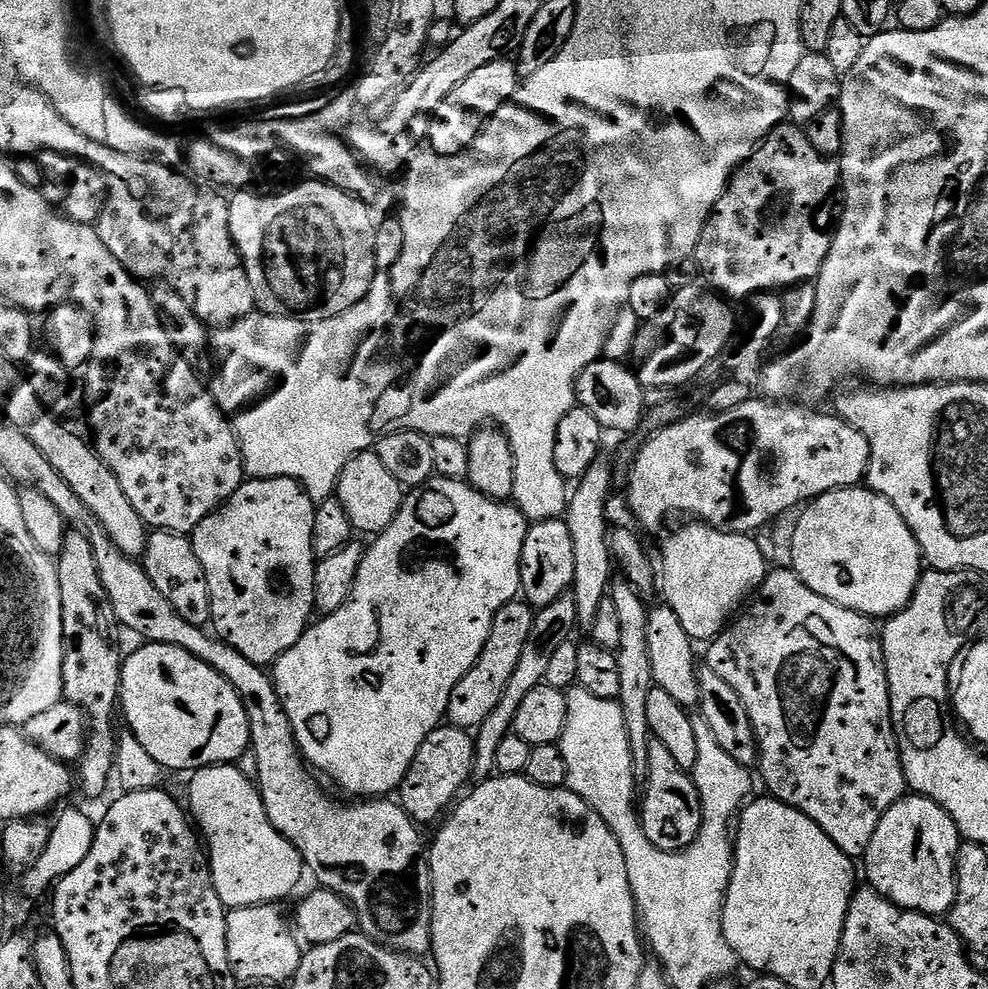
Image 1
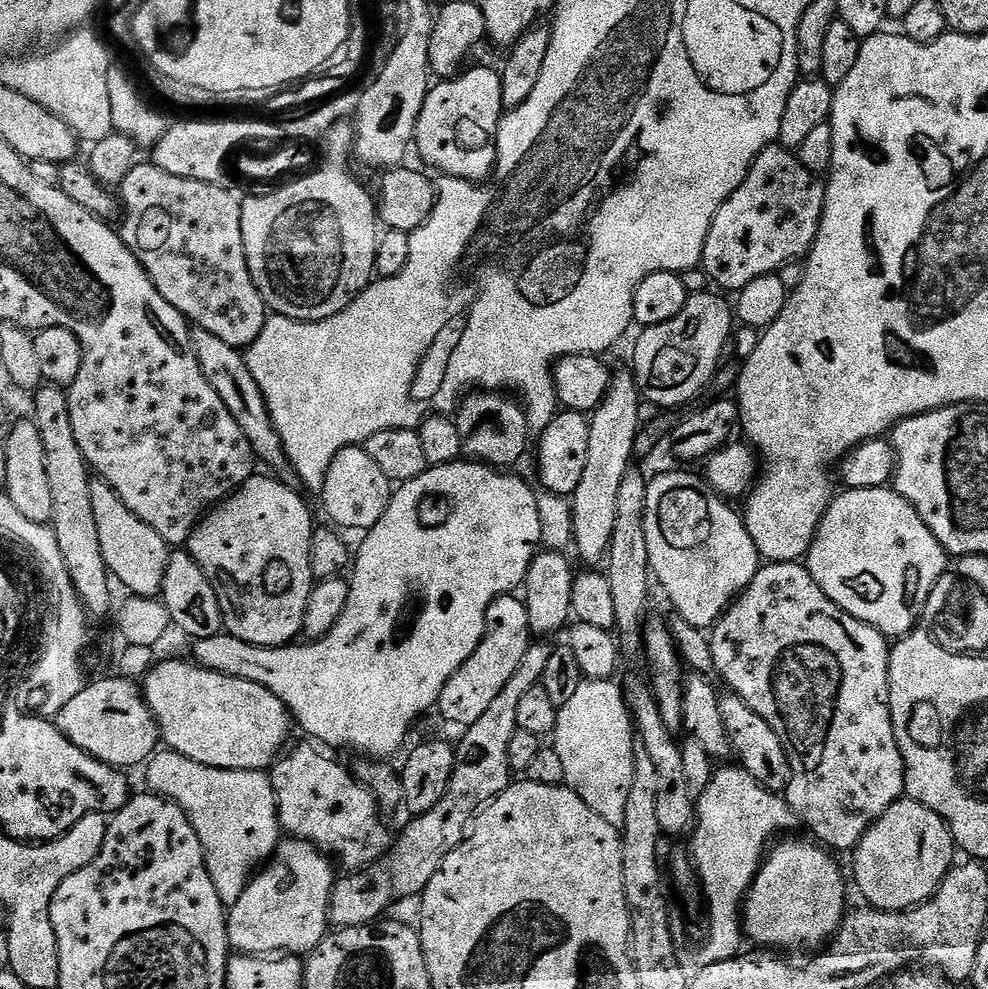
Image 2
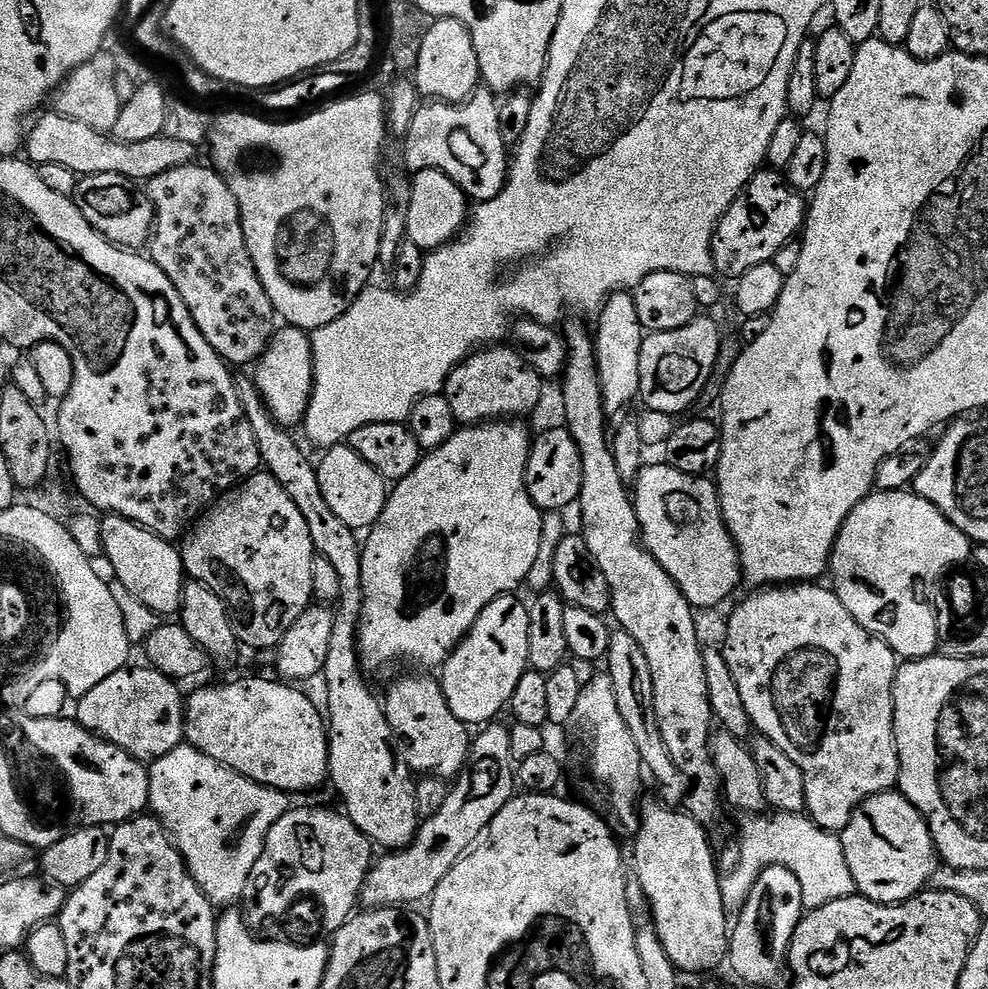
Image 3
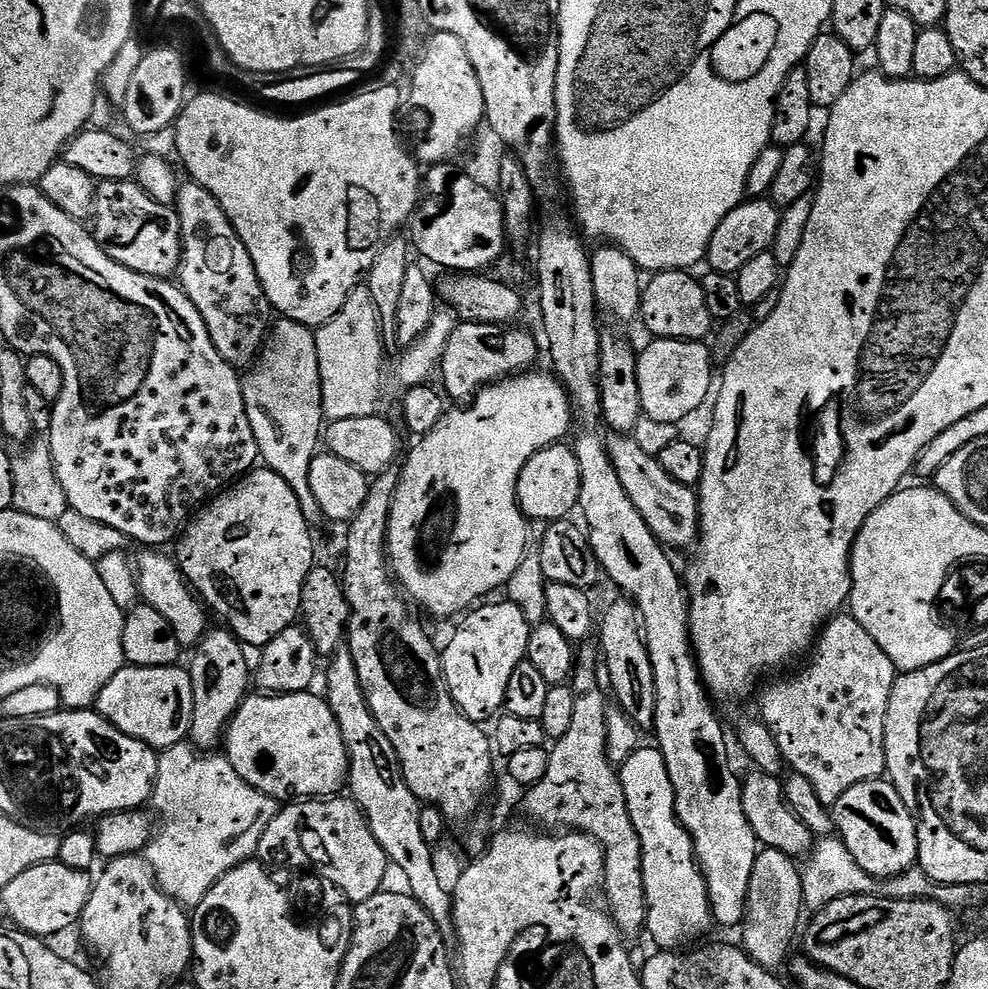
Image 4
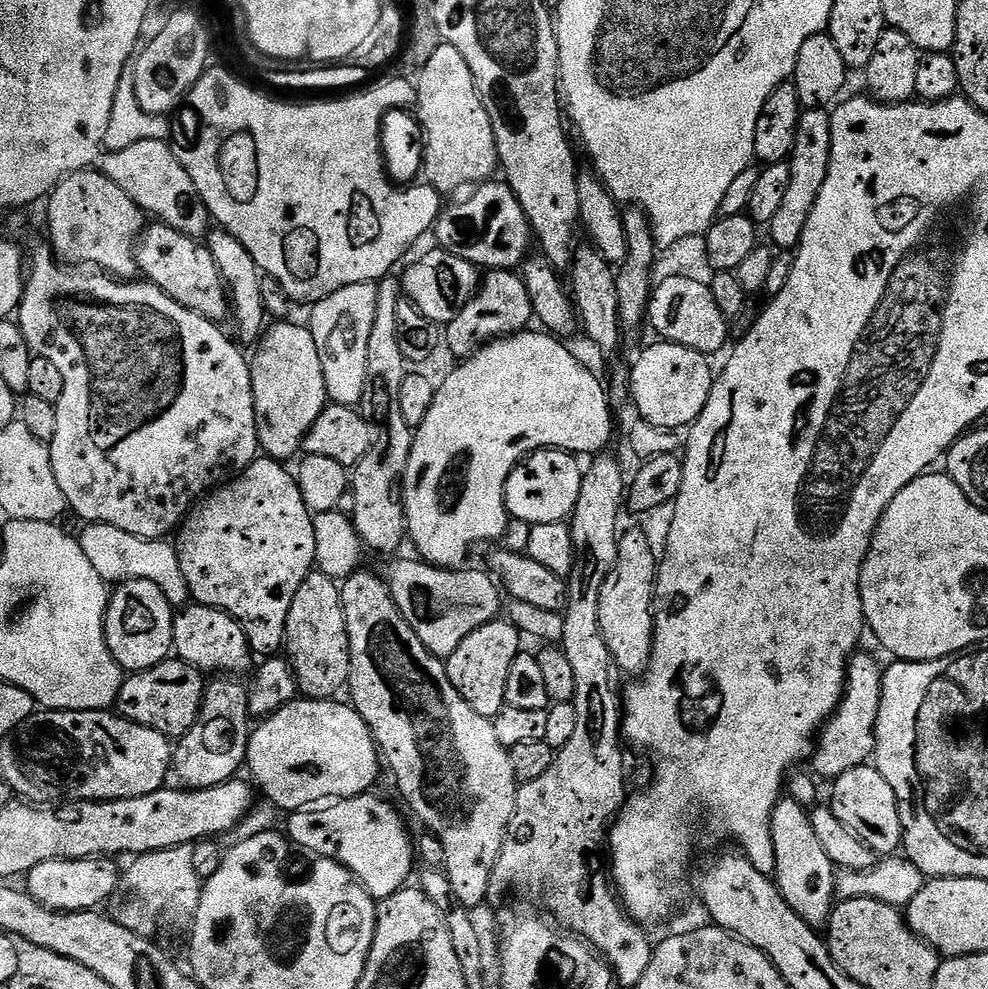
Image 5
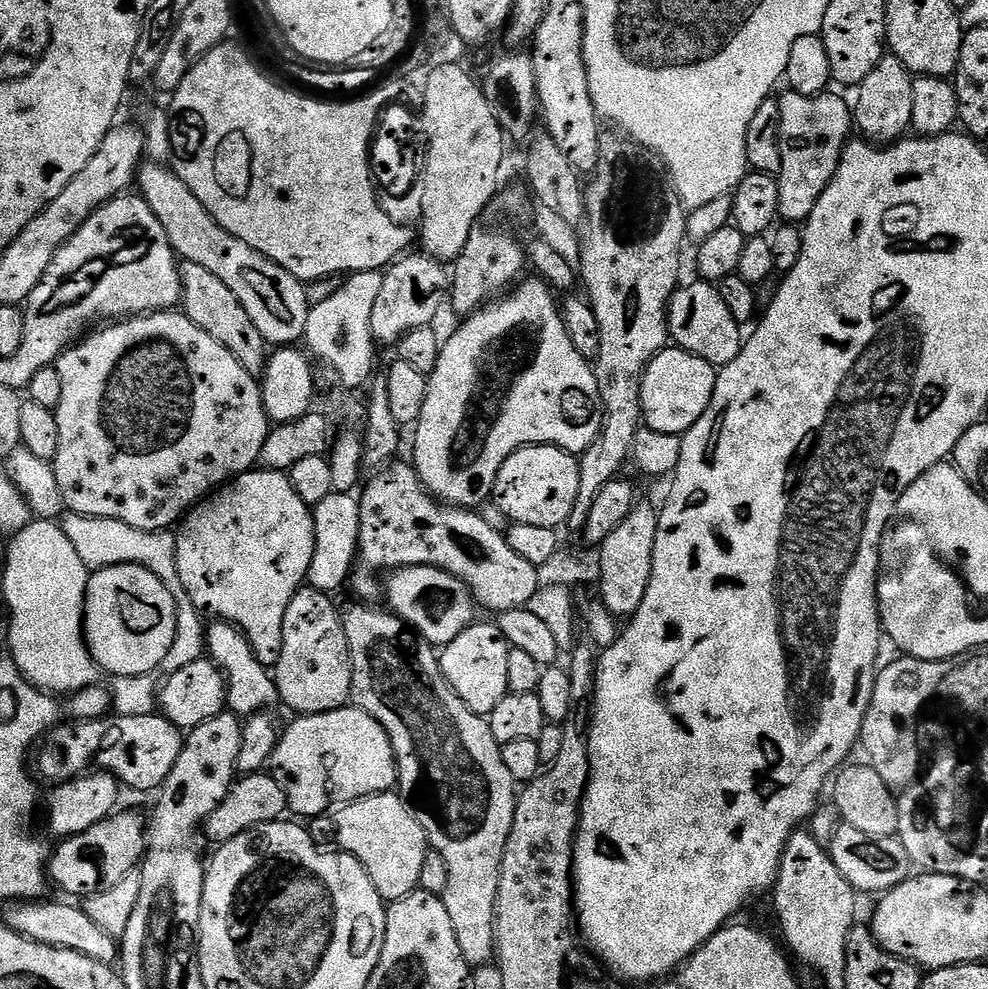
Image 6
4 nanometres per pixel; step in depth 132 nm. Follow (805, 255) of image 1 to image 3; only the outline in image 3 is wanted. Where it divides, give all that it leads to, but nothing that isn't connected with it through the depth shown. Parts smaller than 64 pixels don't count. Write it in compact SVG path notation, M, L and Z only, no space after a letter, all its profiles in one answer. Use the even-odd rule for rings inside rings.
M757 171L752 177L712 235L712 261L721 277L739 278L753 266L775 261L778 250L801 235L806 219L805 197L789 186L779 171L764 171Z

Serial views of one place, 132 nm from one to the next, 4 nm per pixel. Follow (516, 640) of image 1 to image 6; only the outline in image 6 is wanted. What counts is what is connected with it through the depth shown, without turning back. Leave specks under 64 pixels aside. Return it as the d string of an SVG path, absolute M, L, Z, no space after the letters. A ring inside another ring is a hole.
M474 622L469 628L462 630L462 634L458 634L458 638L454 638L454 642L443 645L442 651L439 653L442 674L448 679L448 684L458 694L458 698L462 698L462 702L466 702L470 711L487 717L494 710L494 706L498 706L498 702L502 702L502 698L508 695L506 658L509 647L507 638L504 637L499 623L496 622L492 622L492 624Z

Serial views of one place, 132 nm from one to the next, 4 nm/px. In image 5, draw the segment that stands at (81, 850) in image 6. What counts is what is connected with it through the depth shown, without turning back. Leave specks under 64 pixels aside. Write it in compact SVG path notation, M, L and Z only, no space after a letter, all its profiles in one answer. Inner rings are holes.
M108 858L91 860L51 860L34 866L26 874L26 891L47 908L56 912L90 912L99 909L103 900L111 901L122 884L122 872Z

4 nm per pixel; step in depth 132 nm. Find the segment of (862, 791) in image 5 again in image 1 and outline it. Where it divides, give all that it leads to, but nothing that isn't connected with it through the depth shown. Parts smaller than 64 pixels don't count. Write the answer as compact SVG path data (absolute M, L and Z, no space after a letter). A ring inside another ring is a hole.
M908 794L890 806L882 822L878 822L878 830L874 830L874 838L870 838L870 846L862 857L862 872L868 875L870 887L892 904L911 912L940 918L952 911L952 903L956 901L956 855L961 843L960 832L946 810L924 796Z

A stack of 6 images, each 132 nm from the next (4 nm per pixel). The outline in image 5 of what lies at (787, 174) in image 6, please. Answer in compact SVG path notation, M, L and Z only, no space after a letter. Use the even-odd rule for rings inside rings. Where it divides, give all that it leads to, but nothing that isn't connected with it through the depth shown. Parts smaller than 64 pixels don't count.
M810 108L801 111L798 118L798 132L794 134L794 150L787 161L792 171L790 187L786 189L786 198L774 213L772 223L767 225L766 232L772 235L771 243L780 250L795 250L800 247L802 230L806 230L806 218L818 202L818 194L826 182L832 153L832 118L825 109Z

